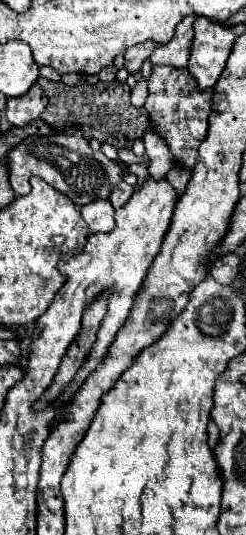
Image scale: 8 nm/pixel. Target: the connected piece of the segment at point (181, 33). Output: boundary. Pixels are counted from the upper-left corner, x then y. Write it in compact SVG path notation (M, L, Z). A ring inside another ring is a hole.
M184 19L178 29L176 35L172 37L170 43L166 45L158 45L150 57L152 65L172 65L172 67L186 67L188 65L188 57L190 57L190 47L192 47L192 39L194 39L194 31L192 31L192 21Z

